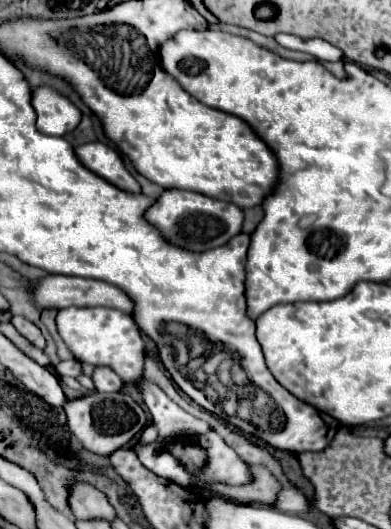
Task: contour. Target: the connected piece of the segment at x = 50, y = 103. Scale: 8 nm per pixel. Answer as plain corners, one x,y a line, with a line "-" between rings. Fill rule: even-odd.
39,86
31,94
37,112
37,130
49,136
65,136
81,122
79,108
51,86

